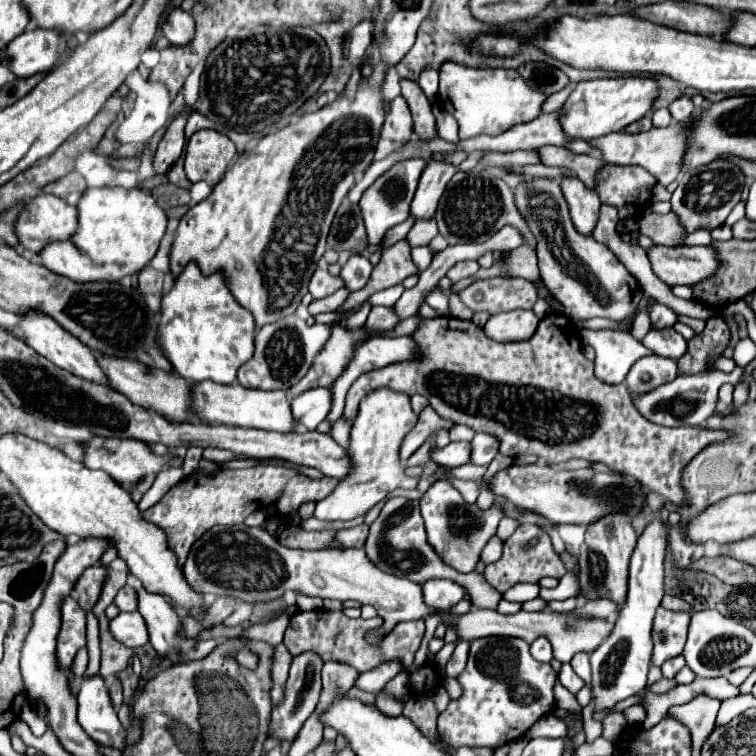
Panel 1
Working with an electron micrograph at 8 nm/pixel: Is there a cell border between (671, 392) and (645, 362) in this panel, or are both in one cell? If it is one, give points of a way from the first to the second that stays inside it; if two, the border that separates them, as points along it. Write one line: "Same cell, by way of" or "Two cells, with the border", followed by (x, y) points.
Two cells, with the border (632, 395), (642, 396), (644, 393), (649, 393), (666, 383), (671, 383), (679, 374)

